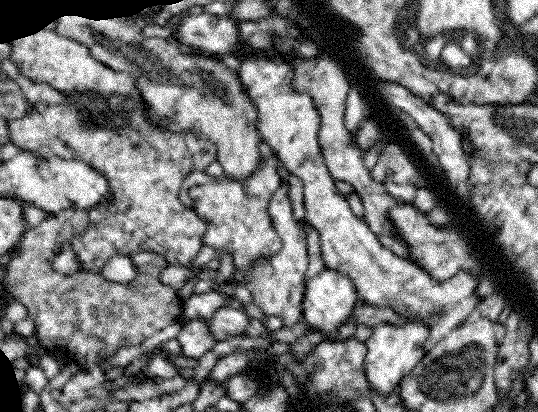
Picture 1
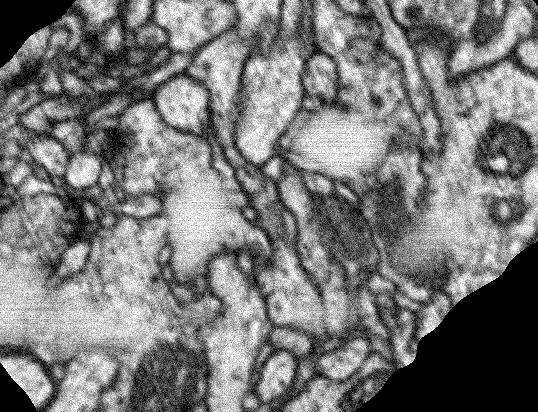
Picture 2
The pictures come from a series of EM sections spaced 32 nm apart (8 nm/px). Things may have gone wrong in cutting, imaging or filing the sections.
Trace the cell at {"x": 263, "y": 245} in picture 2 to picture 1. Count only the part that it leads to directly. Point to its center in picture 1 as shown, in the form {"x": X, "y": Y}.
{"x": 236, "y": 210}

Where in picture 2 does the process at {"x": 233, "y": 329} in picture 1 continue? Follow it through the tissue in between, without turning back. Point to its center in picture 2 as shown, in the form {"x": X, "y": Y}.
{"x": 83, "y": 173}

